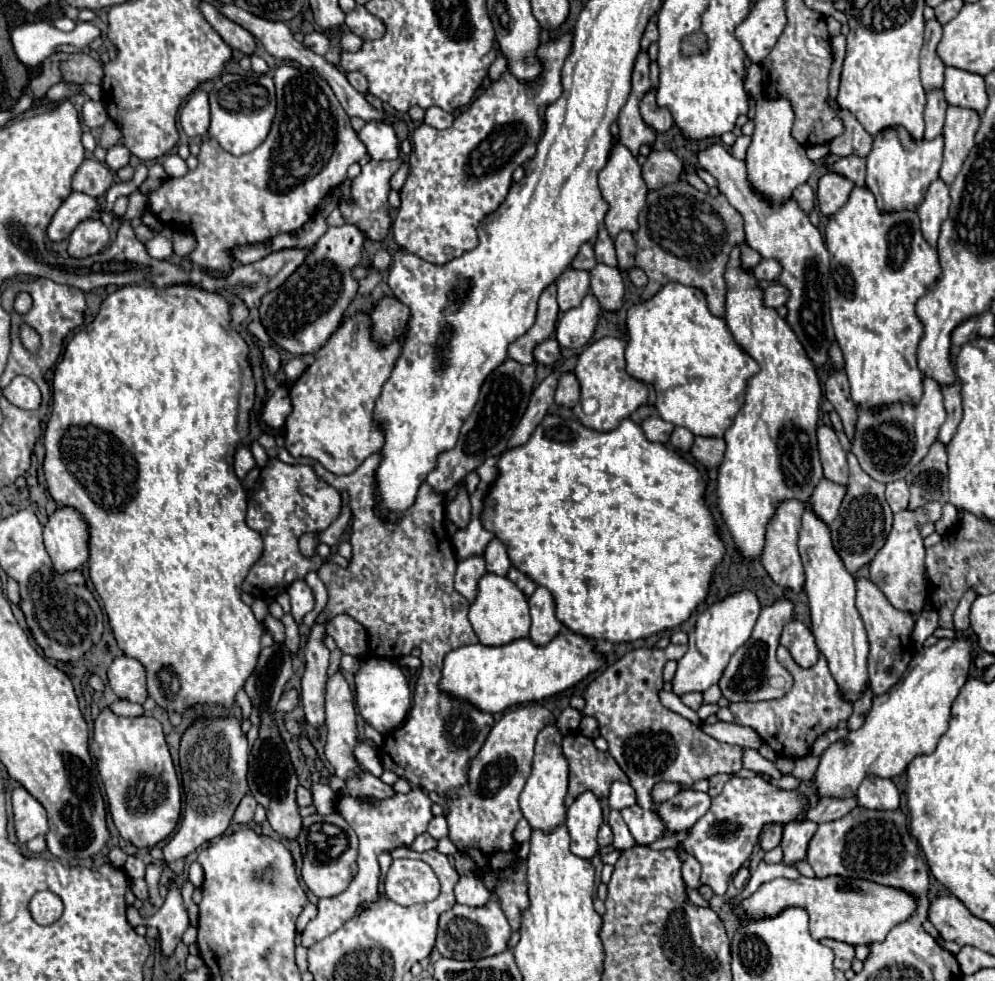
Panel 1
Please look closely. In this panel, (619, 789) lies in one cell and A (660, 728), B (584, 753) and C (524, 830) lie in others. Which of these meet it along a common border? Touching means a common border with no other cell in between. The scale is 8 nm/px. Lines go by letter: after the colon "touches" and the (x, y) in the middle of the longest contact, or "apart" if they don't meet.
A: touches (634, 791)
B: touches (613, 782)
C: apart

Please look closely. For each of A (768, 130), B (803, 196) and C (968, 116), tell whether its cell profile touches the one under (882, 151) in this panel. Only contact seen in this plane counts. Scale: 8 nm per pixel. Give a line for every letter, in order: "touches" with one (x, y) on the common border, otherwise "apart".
A: apart
B: apart
C: touches (942, 154)

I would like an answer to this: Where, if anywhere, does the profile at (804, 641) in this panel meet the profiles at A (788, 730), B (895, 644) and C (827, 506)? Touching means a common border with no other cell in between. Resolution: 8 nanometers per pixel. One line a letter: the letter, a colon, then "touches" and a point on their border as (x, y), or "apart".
A: touches (795, 660)
B: apart
C: apart

